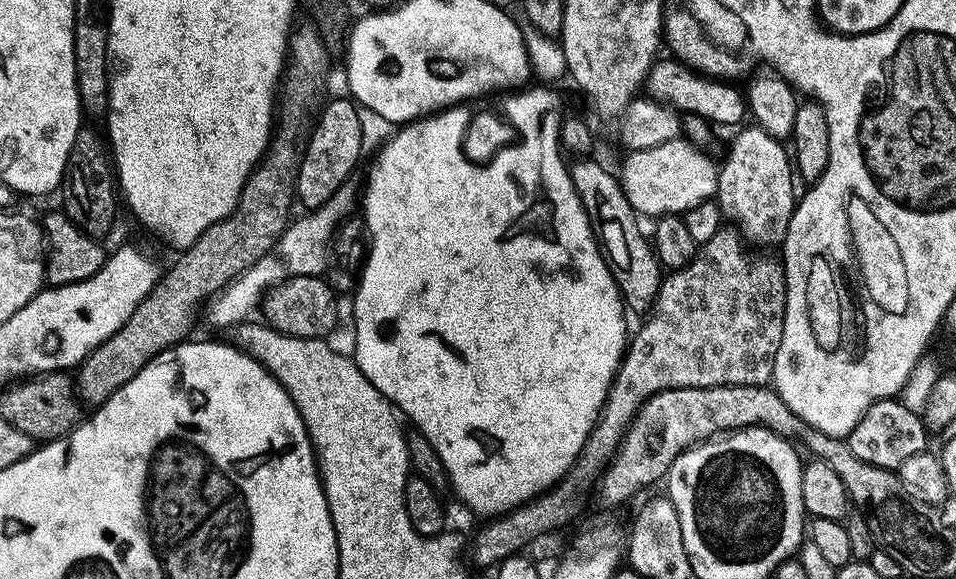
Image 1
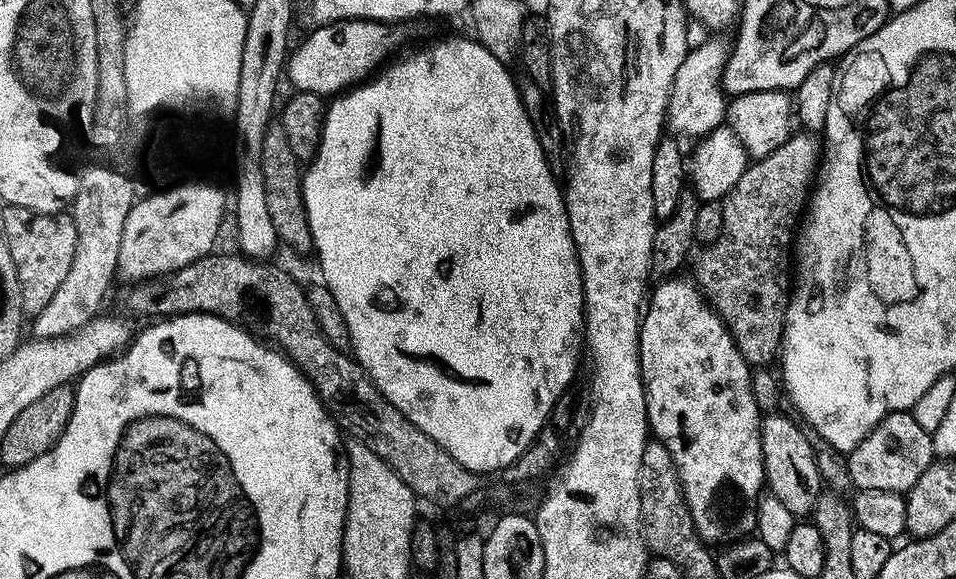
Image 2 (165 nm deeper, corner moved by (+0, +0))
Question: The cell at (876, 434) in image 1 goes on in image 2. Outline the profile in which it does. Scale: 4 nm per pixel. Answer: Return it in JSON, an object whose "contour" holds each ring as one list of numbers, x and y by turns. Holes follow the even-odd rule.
{"contour":[[911,411,889,412,858,442,853,452,847,453,849,474,859,490,882,490,907,494,928,467,934,463,933,433,922,430]]}

